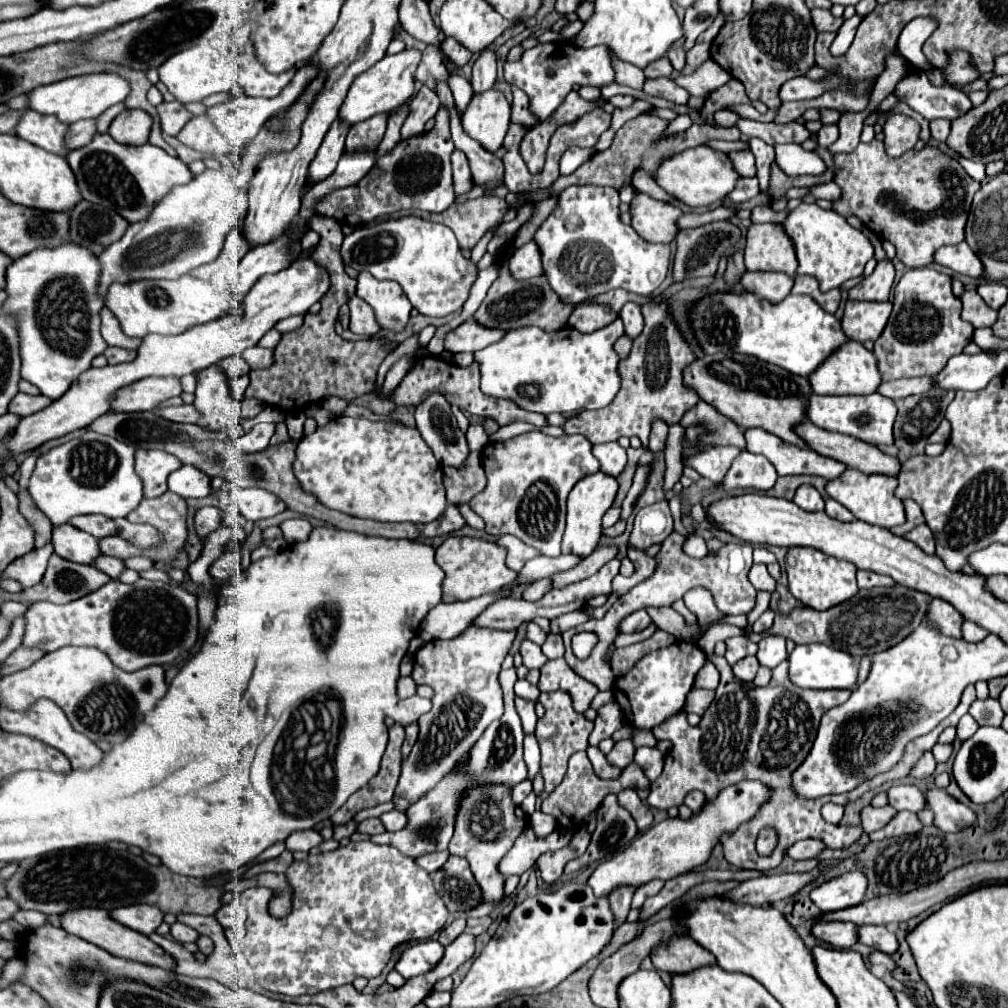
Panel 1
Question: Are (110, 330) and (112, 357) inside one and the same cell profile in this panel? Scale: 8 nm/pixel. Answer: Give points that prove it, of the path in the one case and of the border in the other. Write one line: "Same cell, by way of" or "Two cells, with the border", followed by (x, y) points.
Two cells, with the border (108, 346), (126, 348), (127, 350), (137, 351)

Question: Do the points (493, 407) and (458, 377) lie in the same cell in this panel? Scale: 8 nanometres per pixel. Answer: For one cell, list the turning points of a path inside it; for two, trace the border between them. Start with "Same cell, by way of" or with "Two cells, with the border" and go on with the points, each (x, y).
Same cell, by way of (490, 403), (468, 397)

